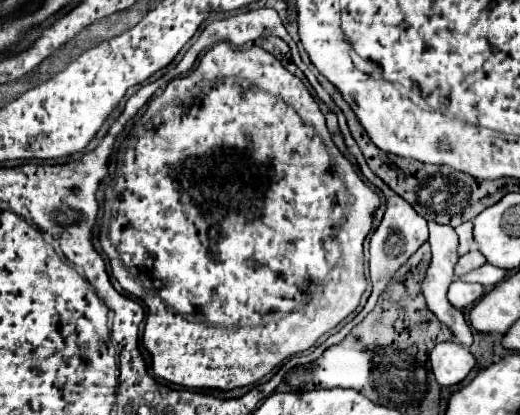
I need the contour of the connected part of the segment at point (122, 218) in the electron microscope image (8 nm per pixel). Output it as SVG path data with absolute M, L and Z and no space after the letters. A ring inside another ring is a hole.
M225 41L213 45L201 57L197 69L191 75L173 79L167 85L167 89L161 95L157 95L157 99L149 101L145 113L141 115L139 121L133 123L131 131L121 141L121 147L117 151L117 171L113 177L113 187L109 189L109 195L105 199L105 215L101 221L103 225L99 225L103 229L107 223L107 229L101 231L103 235L99 237L99 241L109 257L113 277L127 293L141 299L147 307L143 347L151 355L151 369L155 377L161 377L167 383L175 383L187 389L231 391L235 387L255 385L285 359L311 349L321 335L337 327L347 315L351 315L357 309L361 295L367 287L363 275L363 241L373 227L373 217L379 207L379 195L371 187L367 187L357 175L355 167L353 169L351 167L353 163L345 159L341 151L335 147L335 143L331 141L319 103L311 97L303 81L291 75L271 53L267 53L257 45L233 47L231 43ZM337 168L343 171L343 185L333 183L335 181L333 173Z

